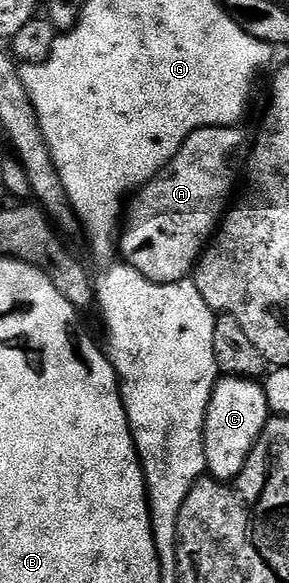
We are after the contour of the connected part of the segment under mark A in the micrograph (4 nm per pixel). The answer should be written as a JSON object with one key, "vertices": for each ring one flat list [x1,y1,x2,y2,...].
{"vertices":[[242,127,197,129,195,133,188,135,177,155,148,184,133,194,124,213,124,224,120,229,121,260,136,271,140,271,140,275,144,275,152,283,167,285,187,280,193,274,199,257,210,244,227,212,234,180,237,177,239,180,247,153,248,137,246,141,246,133]]}

